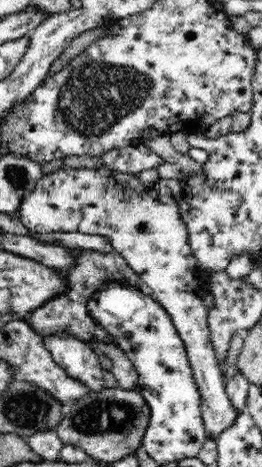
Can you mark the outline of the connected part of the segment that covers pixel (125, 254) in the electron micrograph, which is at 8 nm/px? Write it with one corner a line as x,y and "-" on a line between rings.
65,166
41,177
34,190
22,200
19,219
29,234
80,232
107,237
114,252
118,253
140,276
141,283
150,291
151,296
169,313
179,336
183,339
192,373
201,393
202,419
207,437
216,438
235,422
239,415
238,409
234,407
227,394
224,372
210,341
208,310
203,306
203,298
209,289
209,273
202,270
192,256
188,231
180,220
176,197
168,194
161,195
153,184
143,184
138,180
136,174
111,170
106,166
98,169

